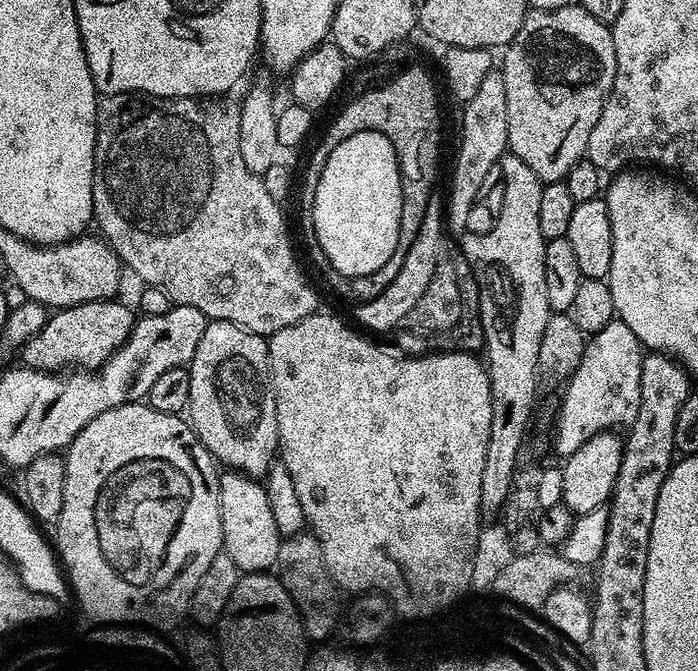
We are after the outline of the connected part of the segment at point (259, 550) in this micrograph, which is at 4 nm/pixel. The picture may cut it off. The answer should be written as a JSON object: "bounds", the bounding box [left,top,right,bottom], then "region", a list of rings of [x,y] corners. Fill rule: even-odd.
{"bounds":[220,470,282,573],"region":[[[239,470],[225,471],[220,478],[220,517],[224,535],[223,551],[234,558],[241,573],[268,570],[276,564],[282,537],[278,526],[274,526],[274,513],[270,510],[266,490],[259,479],[246,476]]]}

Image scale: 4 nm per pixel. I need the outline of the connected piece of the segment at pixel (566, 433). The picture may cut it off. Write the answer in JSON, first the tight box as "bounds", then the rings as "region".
{"bounds":[556,318,646,458],"region":[[[613,318],[602,330],[591,333],[582,360],[563,389],[564,398],[556,416],[556,452],[560,458],[572,456],[574,450],[594,438],[594,434],[631,426],[638,414],[645,355],[646,348],[638,333],[619,318]]]}

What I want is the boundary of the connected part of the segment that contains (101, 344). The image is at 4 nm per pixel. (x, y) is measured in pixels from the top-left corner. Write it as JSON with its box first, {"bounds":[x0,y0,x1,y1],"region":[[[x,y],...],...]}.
{"bounds":[18,299,134,372],"region":[[[119,299],[95,300],[85,304],[75,304],[69,308],[61,308],[53,311],[42,330],[38,330],[23,348],[19,349],[18,356],[21,356],[23,363],[30,368],[39,368],[44,372],[54,372],[67,369],[69,366],[79,366],[84,370],[95,370],[124,344],[124,340],[132,333],[134,315],[124,304],[119,304]]]}

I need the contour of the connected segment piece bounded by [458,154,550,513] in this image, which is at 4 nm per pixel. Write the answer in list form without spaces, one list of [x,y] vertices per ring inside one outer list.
[[[511,154],[500,157],[498,176],[499,172],[504,189],[500,192],[500,213],[496,216],[496,225],[489,232],[465,231],[458,240],[458,247],[464,251],[464,256],[476,275],[476,285],[480,287],[478,328],[482,333],[482,352],[486,357],[492,395],[490,442],[486,442],[486,467],[482,469],[480,506],[485,513],[499,513],[503,509],[518,469],[519,454],[526,448],[524,435],[532,424],[532,411],[536,408],[536,388],[538,389],[536,367],[539,346],[550,315],[546,298],[546,262],[544,261],[546,242],[542,238],[542,229],[538,227],[538,205],[542,199],[544,184],[538,178],[538,174],[534,174],[534,170],[530,170],[530,166],[522,162],[522,158]]]

